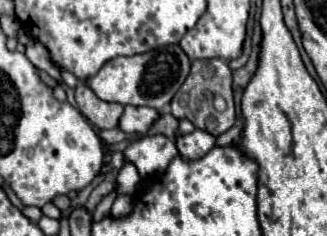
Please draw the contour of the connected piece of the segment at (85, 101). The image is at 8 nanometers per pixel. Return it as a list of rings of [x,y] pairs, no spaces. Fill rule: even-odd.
[[[86,83],[76,85],[76,103],[80,113],[98,129],[114,129],[124,111],[120,103],[108,103],[94,95],[94,91]]]

